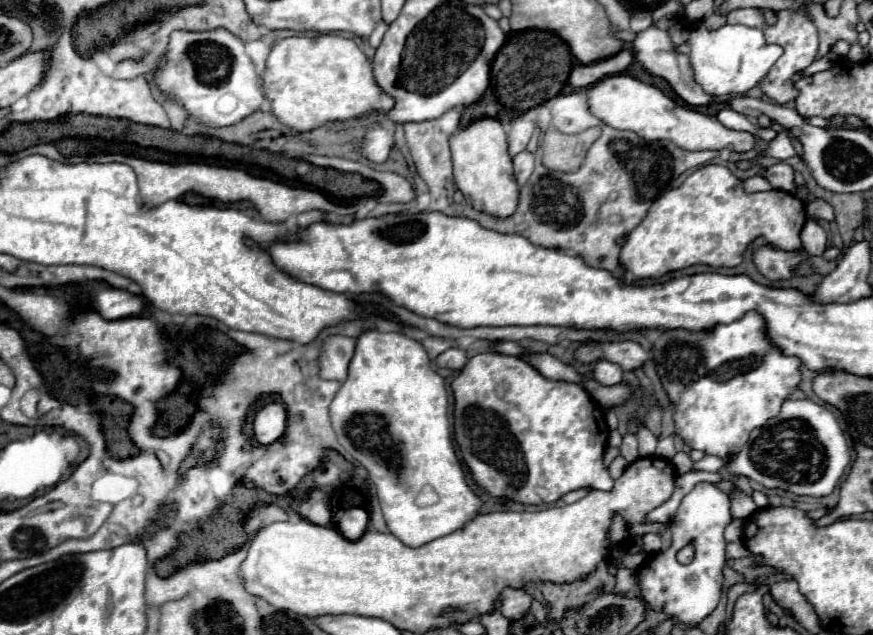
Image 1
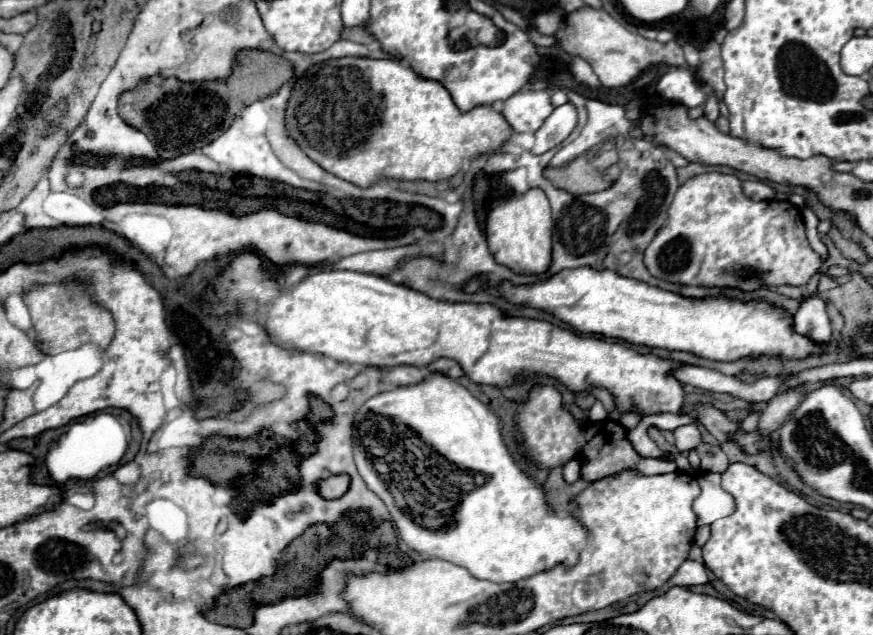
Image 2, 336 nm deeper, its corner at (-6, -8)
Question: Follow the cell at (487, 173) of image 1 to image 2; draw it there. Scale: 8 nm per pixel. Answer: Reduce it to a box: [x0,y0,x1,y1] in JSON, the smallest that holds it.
[486,187,552,273]

